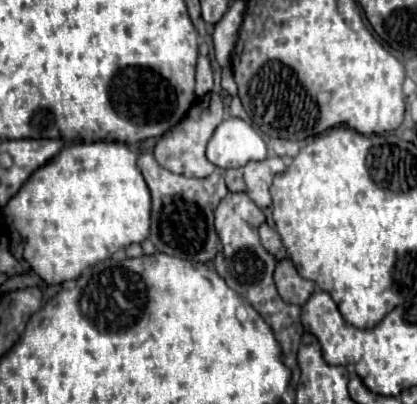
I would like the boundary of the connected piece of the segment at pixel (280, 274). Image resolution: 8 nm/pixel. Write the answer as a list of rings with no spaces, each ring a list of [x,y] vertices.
[[[288,257],[278,261],[274,271],[274,281],[280,297],[292,305],[304,305],[308,297],[314,293],[314,283],[308,279],[302,279]]]

